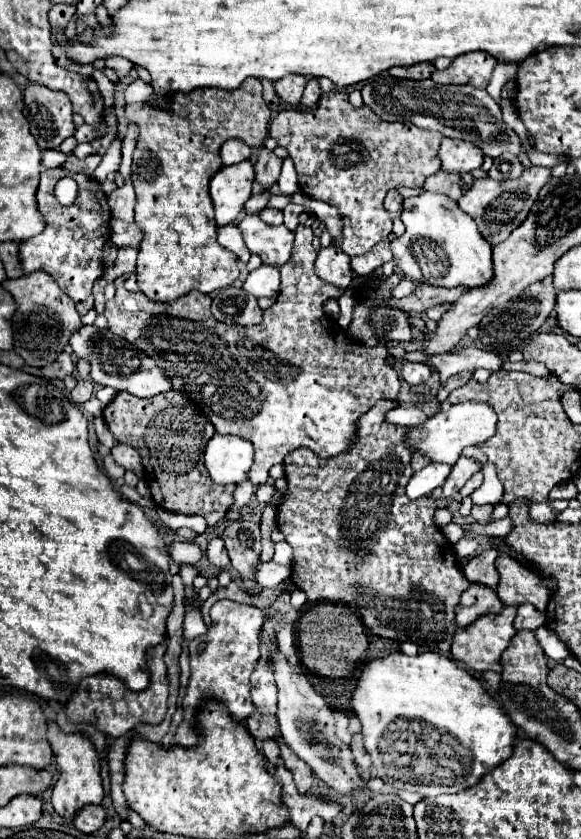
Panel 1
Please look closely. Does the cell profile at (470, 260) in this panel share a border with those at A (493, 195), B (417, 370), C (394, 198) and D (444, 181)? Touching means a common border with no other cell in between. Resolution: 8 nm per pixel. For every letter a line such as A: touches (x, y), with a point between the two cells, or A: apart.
A: touches (475, 223)
B: apart
C: touches (401, 207)
D: touches (442, 193)

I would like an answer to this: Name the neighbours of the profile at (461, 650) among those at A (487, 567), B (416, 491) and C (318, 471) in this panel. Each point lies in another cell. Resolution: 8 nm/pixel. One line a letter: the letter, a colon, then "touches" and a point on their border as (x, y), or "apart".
A: apart
B: apart
C: touches (452, 639)

